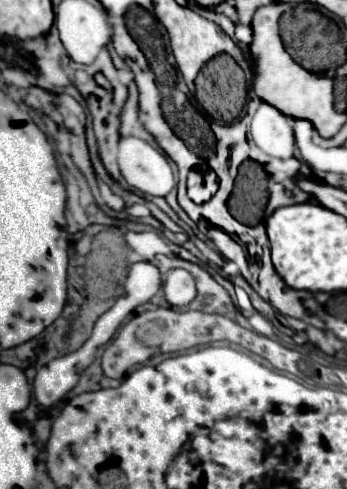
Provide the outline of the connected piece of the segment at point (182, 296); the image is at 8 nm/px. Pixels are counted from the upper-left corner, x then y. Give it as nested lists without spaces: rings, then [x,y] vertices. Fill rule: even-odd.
[[[173,269],[169,271],[165,285],[163,285],[165,297],[169,305],[173,307],[185,307],[195,299],[195,279],[185,269]]]

